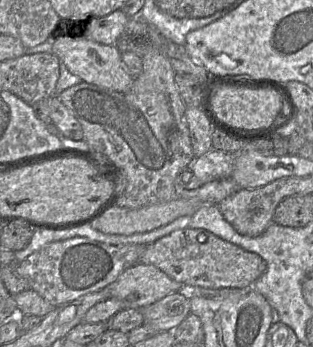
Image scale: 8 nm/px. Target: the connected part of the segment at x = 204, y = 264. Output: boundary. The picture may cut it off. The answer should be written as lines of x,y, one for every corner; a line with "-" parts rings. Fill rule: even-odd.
193,228
173,231
147,245
140,257
140,263
157,267
183,287
208,289
250,289
253,282
266,270
266,263
257,254
246,251
206,230

